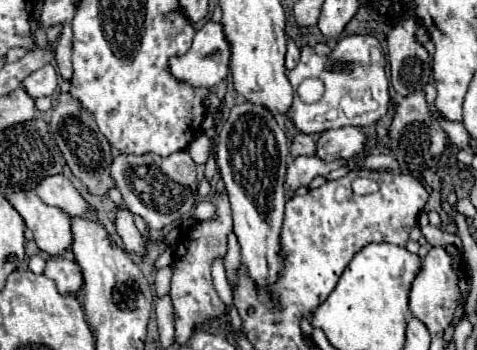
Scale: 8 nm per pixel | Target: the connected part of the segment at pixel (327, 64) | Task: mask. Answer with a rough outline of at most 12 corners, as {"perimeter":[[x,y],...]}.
{"perimeter":[[374,36],[302,46],[296,90],[320,78],[314,104],[288,118],[322,130],[376,124],[388,110],[386,56]]}

